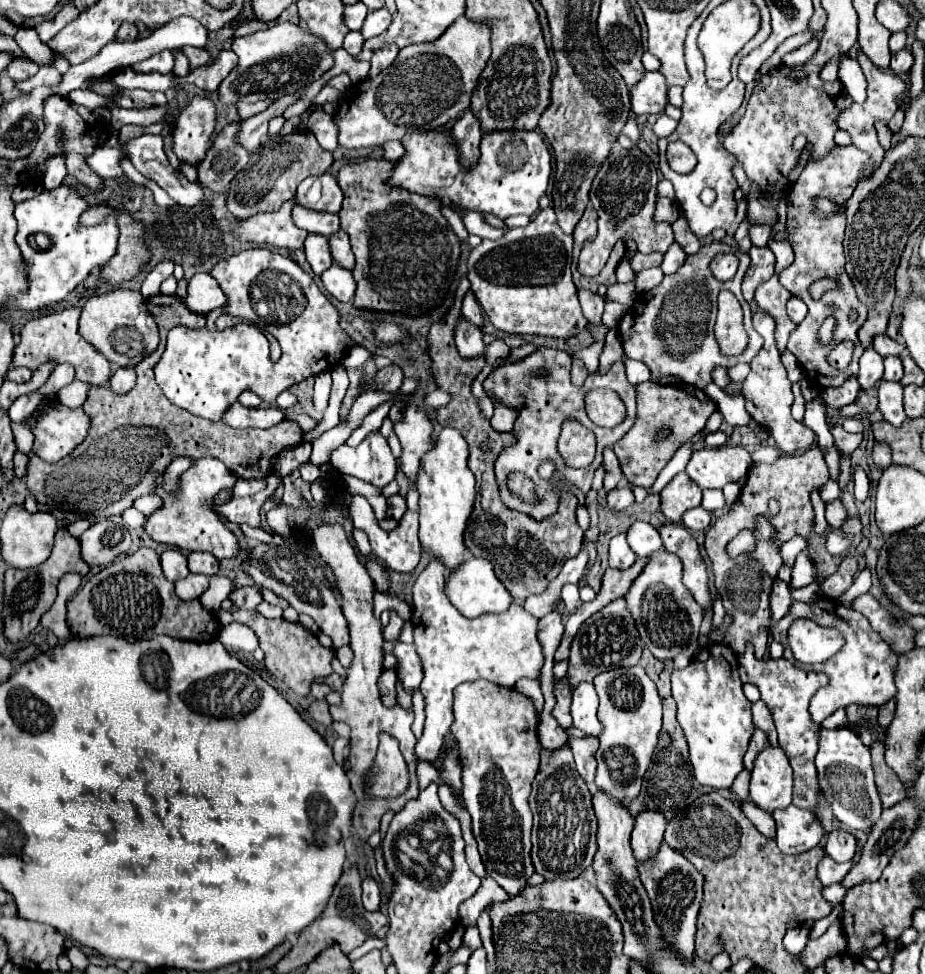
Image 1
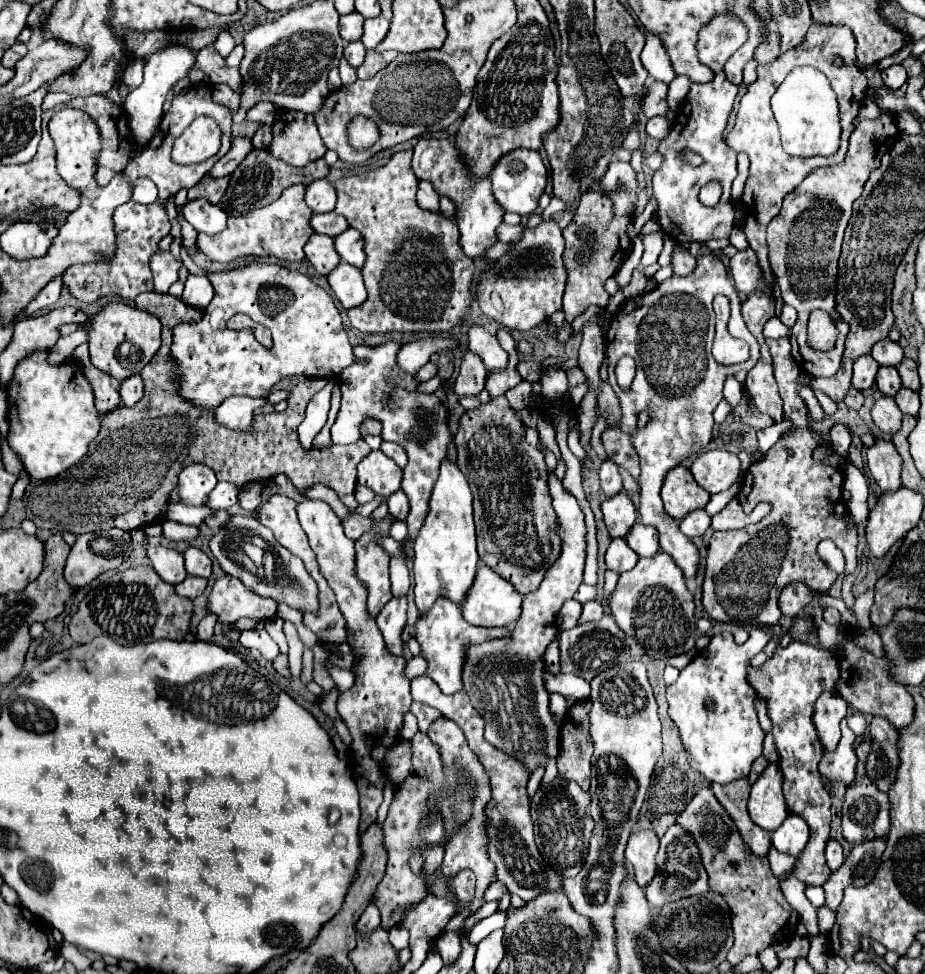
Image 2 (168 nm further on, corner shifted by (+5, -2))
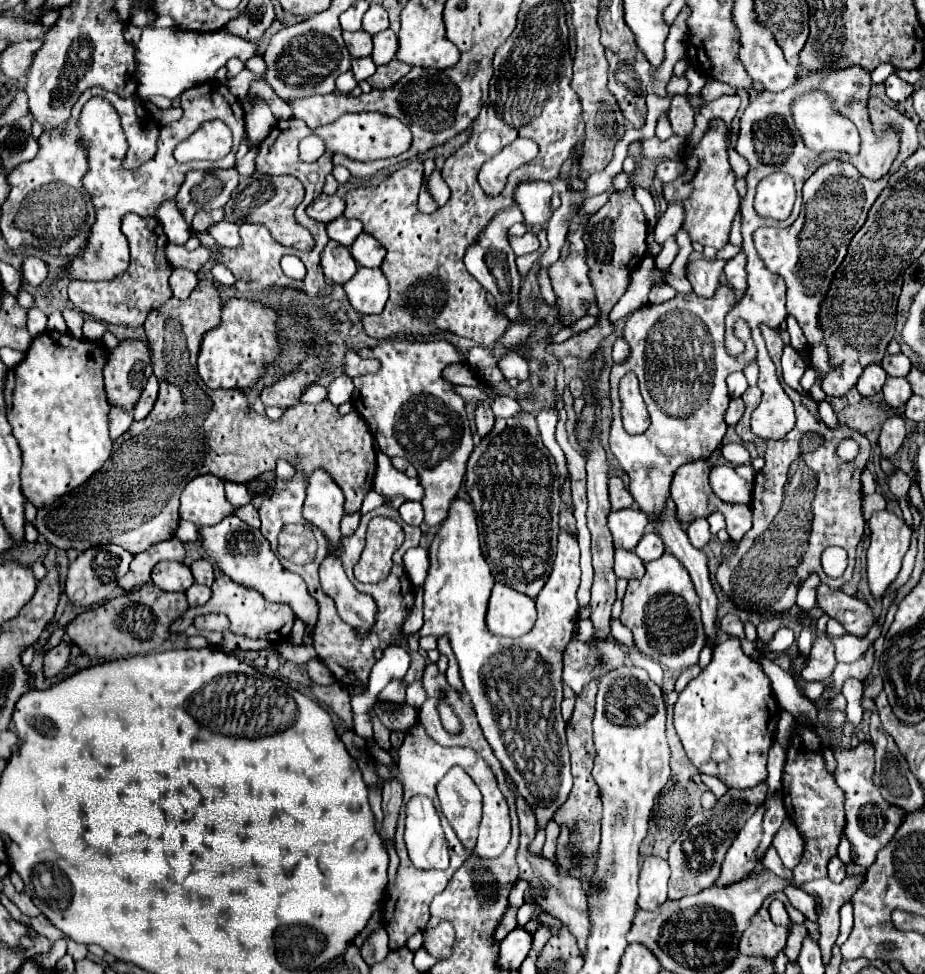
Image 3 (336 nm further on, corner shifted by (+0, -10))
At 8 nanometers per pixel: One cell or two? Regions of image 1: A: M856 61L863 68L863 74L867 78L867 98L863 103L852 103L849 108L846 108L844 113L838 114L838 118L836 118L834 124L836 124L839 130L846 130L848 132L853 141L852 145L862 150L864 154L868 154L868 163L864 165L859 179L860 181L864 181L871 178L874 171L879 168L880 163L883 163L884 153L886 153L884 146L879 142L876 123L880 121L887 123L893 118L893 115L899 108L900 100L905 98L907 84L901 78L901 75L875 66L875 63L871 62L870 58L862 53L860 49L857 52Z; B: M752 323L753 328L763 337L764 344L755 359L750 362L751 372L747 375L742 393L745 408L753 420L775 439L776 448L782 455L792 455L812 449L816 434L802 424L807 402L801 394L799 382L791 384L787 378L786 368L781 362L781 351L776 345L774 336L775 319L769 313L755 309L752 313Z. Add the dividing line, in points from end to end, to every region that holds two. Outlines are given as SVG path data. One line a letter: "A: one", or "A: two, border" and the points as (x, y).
A: one
B: two, border (792, 384), (790, 387), (793, 397), (790, 413), (801, 423)

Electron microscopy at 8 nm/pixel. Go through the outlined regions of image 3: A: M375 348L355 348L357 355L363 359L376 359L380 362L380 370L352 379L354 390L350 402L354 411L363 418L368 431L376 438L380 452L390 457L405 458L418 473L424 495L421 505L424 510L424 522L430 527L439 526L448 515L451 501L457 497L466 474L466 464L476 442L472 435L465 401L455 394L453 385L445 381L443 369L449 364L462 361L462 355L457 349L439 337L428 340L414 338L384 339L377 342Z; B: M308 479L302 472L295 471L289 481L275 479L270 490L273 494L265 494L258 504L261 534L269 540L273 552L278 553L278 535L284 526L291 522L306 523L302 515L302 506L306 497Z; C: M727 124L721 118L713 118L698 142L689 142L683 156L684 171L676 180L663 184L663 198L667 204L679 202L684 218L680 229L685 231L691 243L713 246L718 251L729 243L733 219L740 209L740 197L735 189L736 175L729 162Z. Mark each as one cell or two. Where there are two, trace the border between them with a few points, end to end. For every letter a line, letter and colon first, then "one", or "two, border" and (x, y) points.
A: one
B: one
C: one

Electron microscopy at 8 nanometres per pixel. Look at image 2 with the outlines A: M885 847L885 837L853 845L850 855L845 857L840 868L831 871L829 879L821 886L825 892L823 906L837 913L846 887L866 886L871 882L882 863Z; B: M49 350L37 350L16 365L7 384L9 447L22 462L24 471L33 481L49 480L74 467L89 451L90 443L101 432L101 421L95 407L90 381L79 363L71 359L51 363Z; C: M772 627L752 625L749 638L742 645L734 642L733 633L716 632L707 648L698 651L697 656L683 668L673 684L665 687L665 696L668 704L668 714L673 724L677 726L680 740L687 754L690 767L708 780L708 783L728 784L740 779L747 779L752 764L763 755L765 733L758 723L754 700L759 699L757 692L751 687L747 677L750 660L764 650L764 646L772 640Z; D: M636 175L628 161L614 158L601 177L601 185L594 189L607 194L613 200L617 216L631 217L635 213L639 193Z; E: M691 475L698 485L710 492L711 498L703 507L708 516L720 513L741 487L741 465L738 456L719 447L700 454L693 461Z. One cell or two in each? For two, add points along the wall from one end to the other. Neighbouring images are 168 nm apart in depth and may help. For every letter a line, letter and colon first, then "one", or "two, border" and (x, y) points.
A: one
B: one
C: one
D: one
E: two, border (739, 482), (737, 481), (725, 490), (711, 495)

